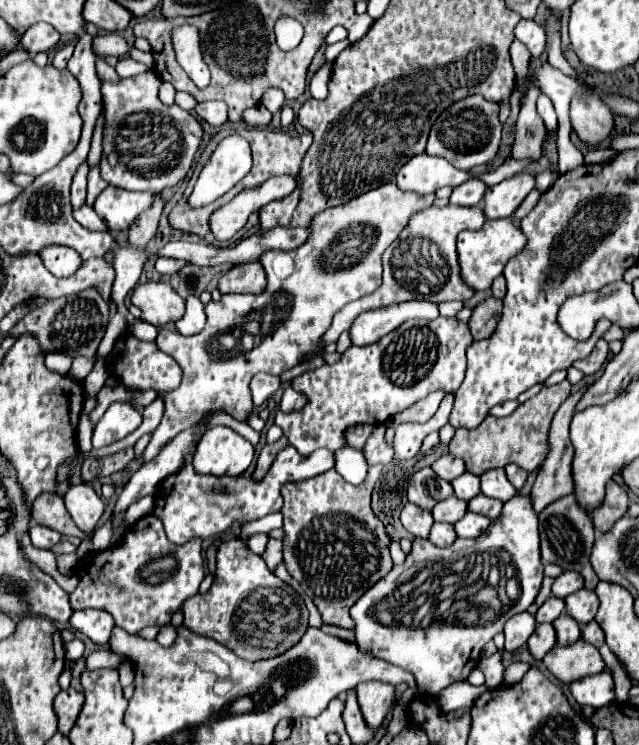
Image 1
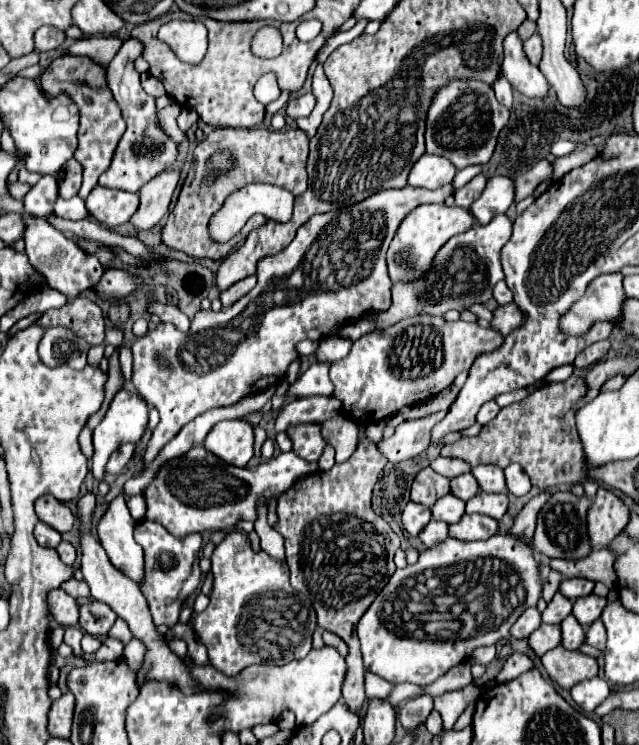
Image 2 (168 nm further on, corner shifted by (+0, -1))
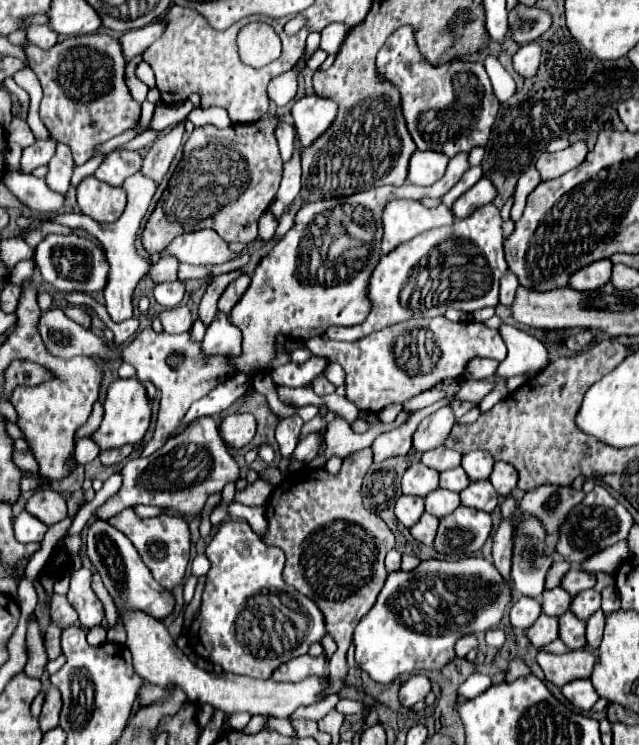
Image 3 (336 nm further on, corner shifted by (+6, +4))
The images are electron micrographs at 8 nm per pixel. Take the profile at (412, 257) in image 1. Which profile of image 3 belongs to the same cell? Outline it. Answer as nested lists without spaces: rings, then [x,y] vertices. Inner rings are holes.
[[[390,201],[382,213],[382,253],[390,253],[394,247],[398,247],[398,243],[410,241],[414,235],[420,235],[422,231],[450,225],[452,221],[452,211],[442,205],[428,209],[420,201]]]

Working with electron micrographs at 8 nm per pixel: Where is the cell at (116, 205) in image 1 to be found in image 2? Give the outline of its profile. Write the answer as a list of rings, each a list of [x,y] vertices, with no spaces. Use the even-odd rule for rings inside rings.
[[[96,186],[86,198],[88,212],[108,228],[122,226],[136,212],[140,200],[134,192],[126,190],[110,190],[104,186]]]

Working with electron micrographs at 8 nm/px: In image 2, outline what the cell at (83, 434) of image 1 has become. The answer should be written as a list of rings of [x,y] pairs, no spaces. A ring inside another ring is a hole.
[[[86,426],[82,432],[80,432],[80,448],[82,448],[82,454],[86,458],[92,458],[92,430]]]

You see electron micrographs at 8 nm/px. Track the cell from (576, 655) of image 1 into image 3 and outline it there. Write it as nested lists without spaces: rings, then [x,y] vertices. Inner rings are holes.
[[[586,649],[570,651],[564,655],[554,655],[546,651],[538,653],[538,665],[542,667],[546,679],[556,687],[562,687],[574,679],[588,679],[592,675],[594,661],[596,657]]]

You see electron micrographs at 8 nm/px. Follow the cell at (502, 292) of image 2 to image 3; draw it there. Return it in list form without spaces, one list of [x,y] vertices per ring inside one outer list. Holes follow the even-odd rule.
[[[508,271],[508,273],[502,277],[502,281],[500,281],[500,303],[502,303],[502,305],[506,305],[506,307],[512,305],[514,297],[516,297],[518,285],[520,285],[520,283],[518,283],[518,277],[516,277],[512,271]]]

